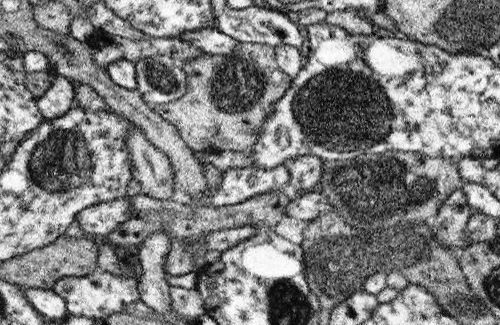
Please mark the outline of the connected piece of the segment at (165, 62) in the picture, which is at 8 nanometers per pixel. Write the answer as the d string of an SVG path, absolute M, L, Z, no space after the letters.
M154 55L135 63L137 91L145 103L165 104L185 95L187 79L179 63L165 55Z

